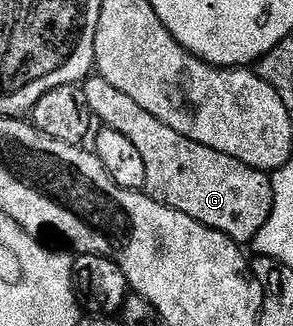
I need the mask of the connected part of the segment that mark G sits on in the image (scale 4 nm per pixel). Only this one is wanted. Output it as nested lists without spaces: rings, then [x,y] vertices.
[[[91,75],[81,82],[84,99],[88,99],[88,107],[95,118],[102,120],[101,124],[112,131],[124,135],[124,139],[132,139],[132,147],[140,151],[140,159],[144,159],[144,175],[146,176],[145,192],[150,198],[166,205],[172,211],[180,211],[188,215],[188,219],[196,219],[196,223],[204,223],[210,229],[228,235],[228,239],[237,241],[246,247],[253,242],[254,236],[268,223],[274,206],[271,174],[262,173],[258,169],[240,163],[240,159],[232,159],[232,155],[220,155],[220,151],[212,151],[212,147],[204,147],[204,143],[192,143],[184,135],[172,131],[172,127],[164,127],[156,115],[148,115],[140,103],[135,103],[122,91],[116,91],[108,79]]]

